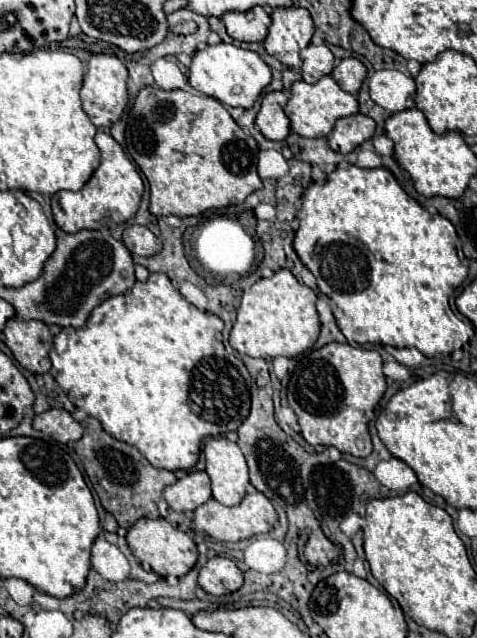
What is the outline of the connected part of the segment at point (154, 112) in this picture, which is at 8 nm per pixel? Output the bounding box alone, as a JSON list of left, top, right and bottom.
[126,89,262,217]

